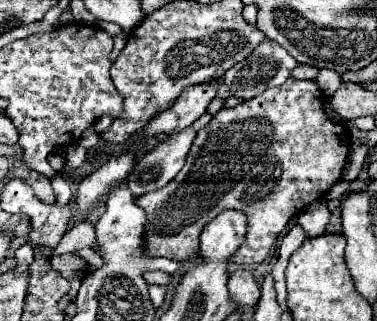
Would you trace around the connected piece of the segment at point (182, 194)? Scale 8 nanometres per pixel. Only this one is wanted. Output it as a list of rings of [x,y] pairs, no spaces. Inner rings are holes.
[[[290,77],[282,87],[272,87],[256,99],[244,101],[230,109],[220,109],[212,121],[196,133],[192,149],[182,171],[160,191],[136,199],[148,211],[148,251],[176,261],[184,261],[198,251],[198,237],[208,219],[214,219],[228,207],[238,207],[248,213],[248,239],[232,257],[234,263],[262,263],[280,233],[286,229],[306,205],[322,199],[326,191],[342,179],[346,157],[350,153],[350,135],[344,125],[332,121],[326,113],[326,97],[314,79]]]

